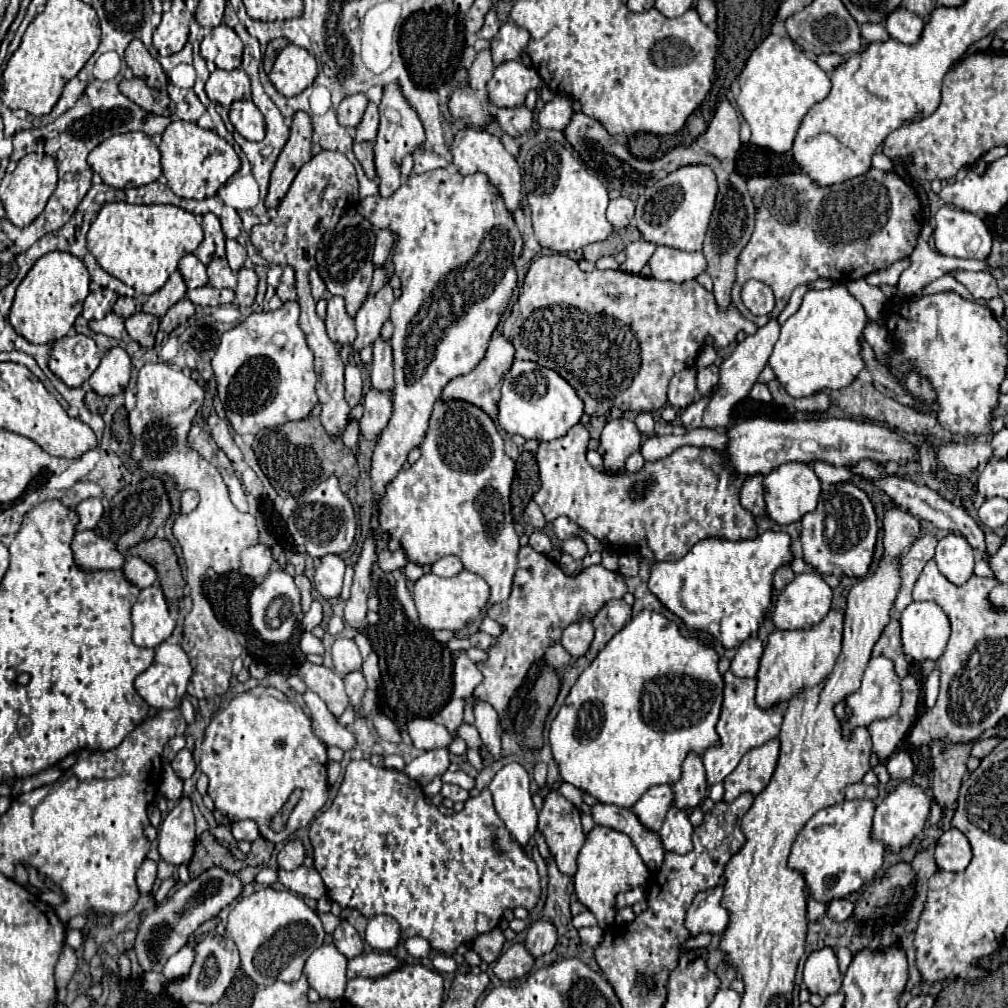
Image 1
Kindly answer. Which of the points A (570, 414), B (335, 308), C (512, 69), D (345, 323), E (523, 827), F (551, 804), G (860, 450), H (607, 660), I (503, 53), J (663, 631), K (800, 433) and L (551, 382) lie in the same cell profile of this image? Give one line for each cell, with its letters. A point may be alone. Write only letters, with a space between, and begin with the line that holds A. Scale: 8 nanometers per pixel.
A L
B D
C
E
F
G K
H J
I

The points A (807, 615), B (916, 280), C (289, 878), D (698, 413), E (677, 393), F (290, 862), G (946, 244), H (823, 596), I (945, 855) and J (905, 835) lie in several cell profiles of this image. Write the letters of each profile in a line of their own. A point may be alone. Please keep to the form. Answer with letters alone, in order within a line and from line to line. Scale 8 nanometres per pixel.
A H
B
C
D
E
F
G
I
J

